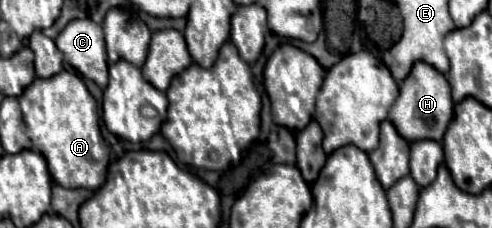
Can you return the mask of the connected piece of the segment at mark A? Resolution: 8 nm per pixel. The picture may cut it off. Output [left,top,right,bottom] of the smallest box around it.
[19,71,110,189]

